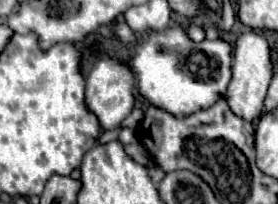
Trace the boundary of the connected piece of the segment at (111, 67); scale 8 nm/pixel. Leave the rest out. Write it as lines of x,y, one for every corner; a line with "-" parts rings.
118,57
96,59
94,67
86,77
86,105
90,107
90,111
94,111
94,115
98,115
102,129
120,127
122,119
130,115
130,111
134,109
134,87
136,87
136,75
126,61

